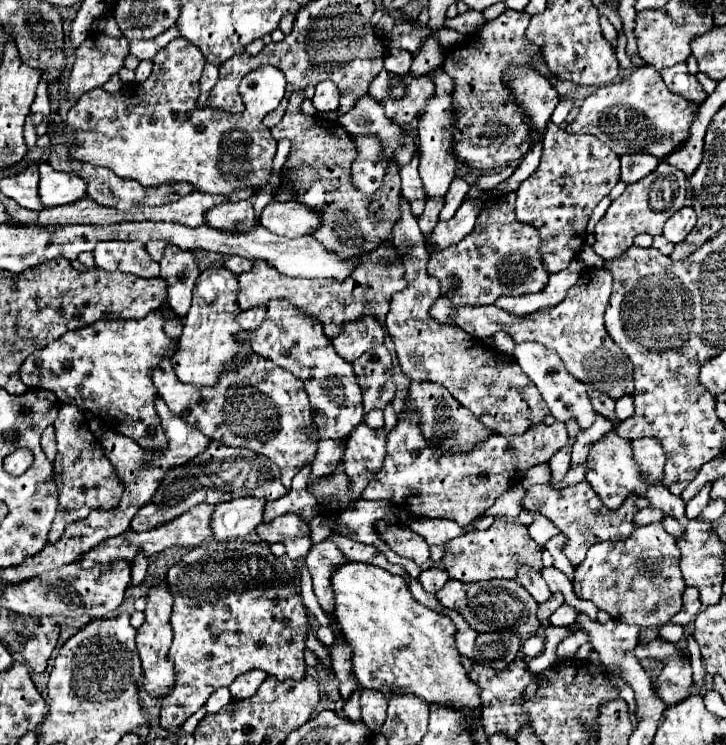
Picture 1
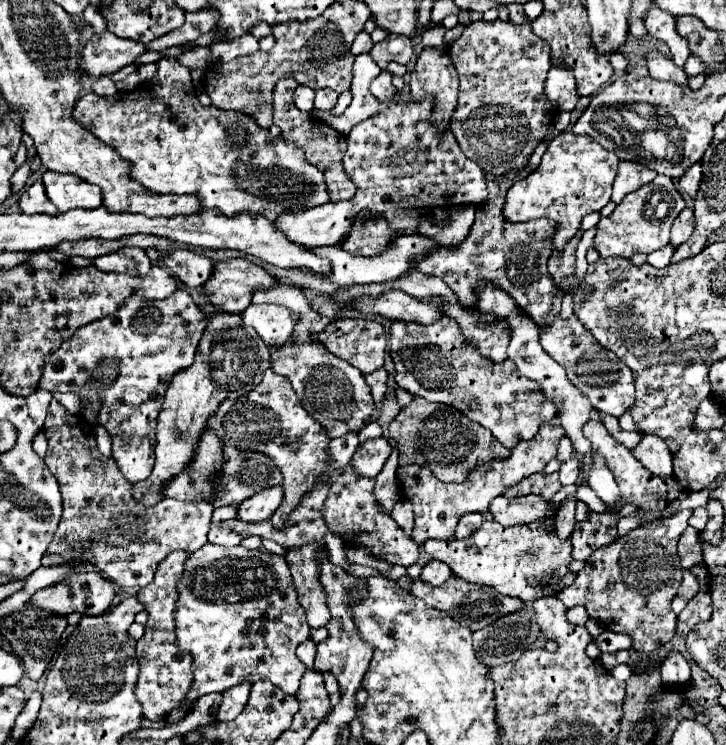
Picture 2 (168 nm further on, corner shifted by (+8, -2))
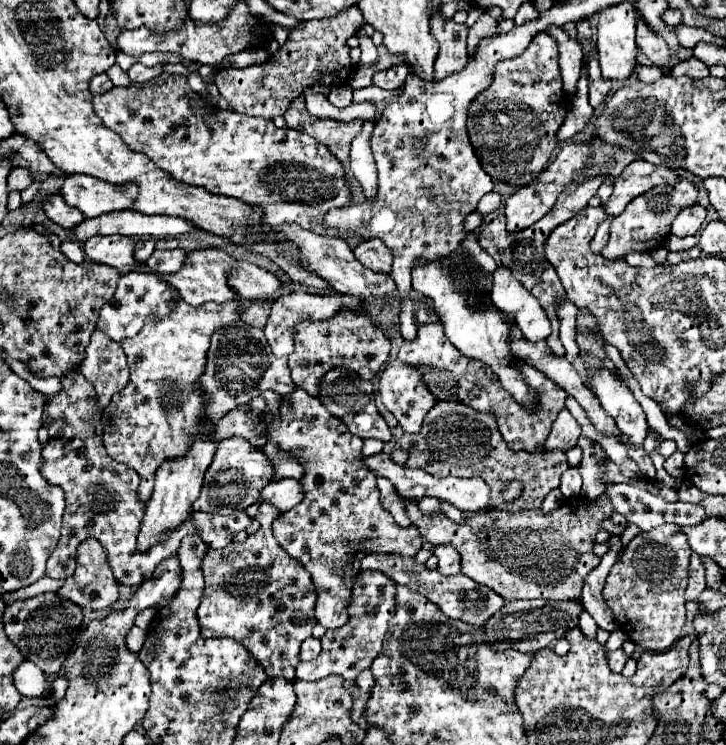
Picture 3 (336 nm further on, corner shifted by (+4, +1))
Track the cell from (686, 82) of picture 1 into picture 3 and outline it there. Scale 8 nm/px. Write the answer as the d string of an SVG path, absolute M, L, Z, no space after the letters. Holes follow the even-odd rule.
M638 17L638 47L642 49L642 53L664 71L664 75L670 75L670 49L666 45L666 41L654 33L640 17Z

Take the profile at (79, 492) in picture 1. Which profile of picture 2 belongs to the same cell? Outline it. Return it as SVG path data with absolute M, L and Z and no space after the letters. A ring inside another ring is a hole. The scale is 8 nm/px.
M58 400L50 402L48 416L44 422L44 434L48 438L48 452L46 452L46 466L56 476L60 490L62 490L62 506L64 514L50 542L48 552L42 558L42 566L58 566L58 564L76 564L88 562L94 564L104 574L104 578L116 582L124 590L138 590L152 582L156 566L174 550L194 552L208 542L208 528L212 520L212 504L208 502L178 502L172 498L164 498L156 506L144 507L132 500L132 484L120 474L116 462L114 472L104 472L112 458L104 458L96 448L94 426L84 420L80 414L68 412Z

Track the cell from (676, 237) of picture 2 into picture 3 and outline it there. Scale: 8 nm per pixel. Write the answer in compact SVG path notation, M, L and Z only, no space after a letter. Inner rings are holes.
M692 205L684 211L680 211L672 223L672 235L676 237L686 237L686 235L696 235L702 221L706 217L706 209L702 205Z

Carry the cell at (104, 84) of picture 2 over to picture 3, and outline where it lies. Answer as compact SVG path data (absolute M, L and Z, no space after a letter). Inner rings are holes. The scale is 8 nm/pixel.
M100 73L100 75L96 75L94 77L94 81L90 83L90 91L96 95L96 93L106 93L106 91L110 91L114 85L112 85L112 81L108 79L108 75L106 73Z

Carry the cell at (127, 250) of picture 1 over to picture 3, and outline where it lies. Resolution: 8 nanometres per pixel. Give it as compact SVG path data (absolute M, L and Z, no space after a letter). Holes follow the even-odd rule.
M138 239L136 241L136 249L134 249L134 257L136 257L136 261L138 263L146 263L146 259L152 255L152 251L154 251L154 239Z

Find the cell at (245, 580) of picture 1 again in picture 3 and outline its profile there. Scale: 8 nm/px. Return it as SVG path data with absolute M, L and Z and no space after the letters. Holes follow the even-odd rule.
M260 505L255 519L261 524L260 531L250 535L244 543L230 543L224 549L208 547L202 559L202 575L206 579L204 597L198 607L198 623L202 637L230 637L242 643L250 657L266 669L268 677L282 677L286 681L296 681L296 665L300 663L300 645L306 637L312 635L316 625L314 617L314 601L316 589L308 571L300 565L300 561L288 557L288 553L276 543L272 537L272 521L280 515L272 505Z

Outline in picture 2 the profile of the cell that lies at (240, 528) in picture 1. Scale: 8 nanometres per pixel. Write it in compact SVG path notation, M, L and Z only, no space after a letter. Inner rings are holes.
M282 486L264 488L262 492L254 494L252 498L248 498L248 500L244 500L240 504L238 520L244 520L244 522L264 522L264 520L270 520L272 514L276 512L276 508L280 506L282 498L284 498Z

